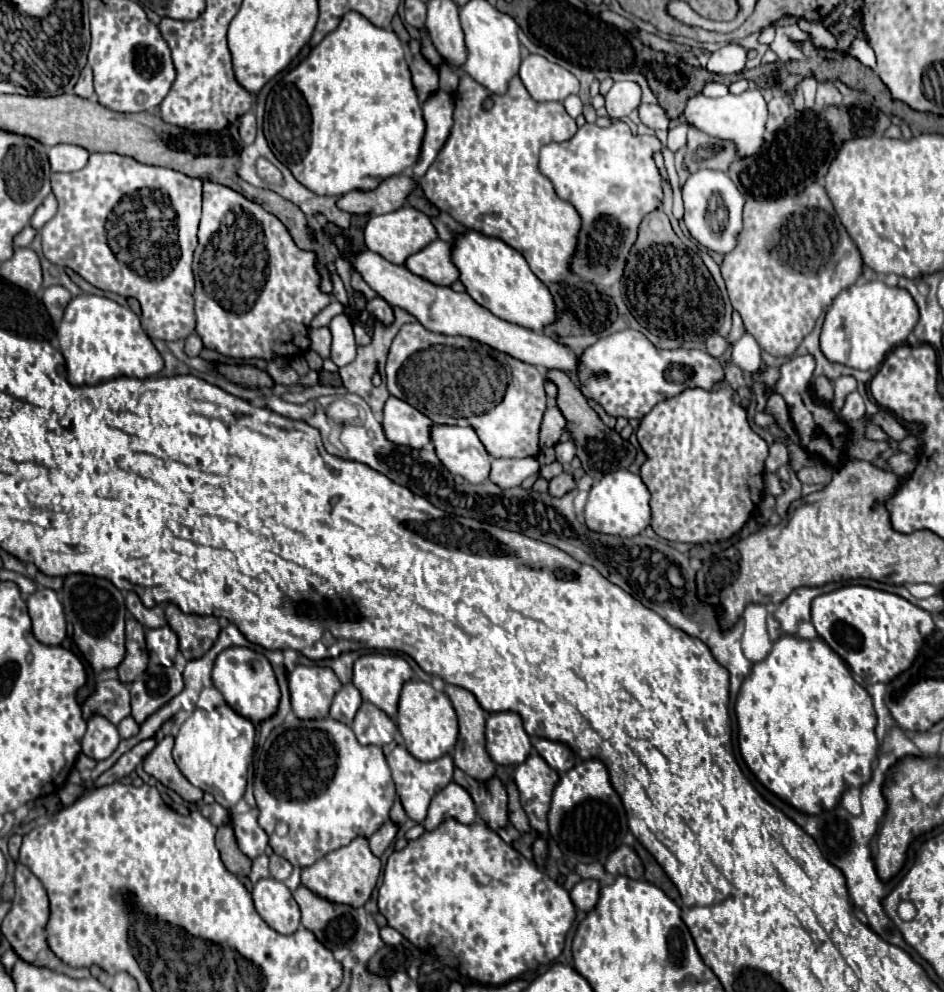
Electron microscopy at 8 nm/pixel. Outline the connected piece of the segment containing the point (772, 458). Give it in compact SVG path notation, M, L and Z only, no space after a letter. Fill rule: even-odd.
M773 444L769 448L769 460L767 460L767 470L777 470L781 468L783 464L789 462L789 452L785 448L785 444Z

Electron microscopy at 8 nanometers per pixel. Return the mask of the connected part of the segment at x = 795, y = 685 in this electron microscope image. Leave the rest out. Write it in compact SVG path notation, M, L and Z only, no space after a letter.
M781 636L767 658L753 664L751 674L741 684L735 714L743 760L767 790L791 806L797 806L797 810L805 810L807 814L831 810L845 790L851 786L861 788L869 782L871 764L879 752L873 700L869 692L855 682L847 662L825 640Z

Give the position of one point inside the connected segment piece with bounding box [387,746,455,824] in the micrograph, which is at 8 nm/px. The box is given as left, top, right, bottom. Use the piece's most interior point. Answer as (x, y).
(417, 782)

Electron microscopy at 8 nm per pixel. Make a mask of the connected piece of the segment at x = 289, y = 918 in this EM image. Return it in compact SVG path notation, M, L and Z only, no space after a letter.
M261 878L253 886L253 904L257 914L279 934L293 934L299 928L299 906L289 888L275 878Z

